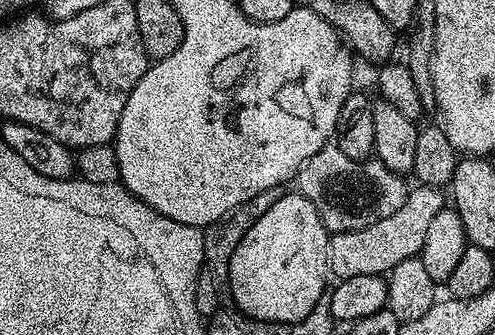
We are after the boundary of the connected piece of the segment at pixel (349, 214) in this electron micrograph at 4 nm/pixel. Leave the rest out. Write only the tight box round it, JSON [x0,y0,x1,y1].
[296,146,408,234]

